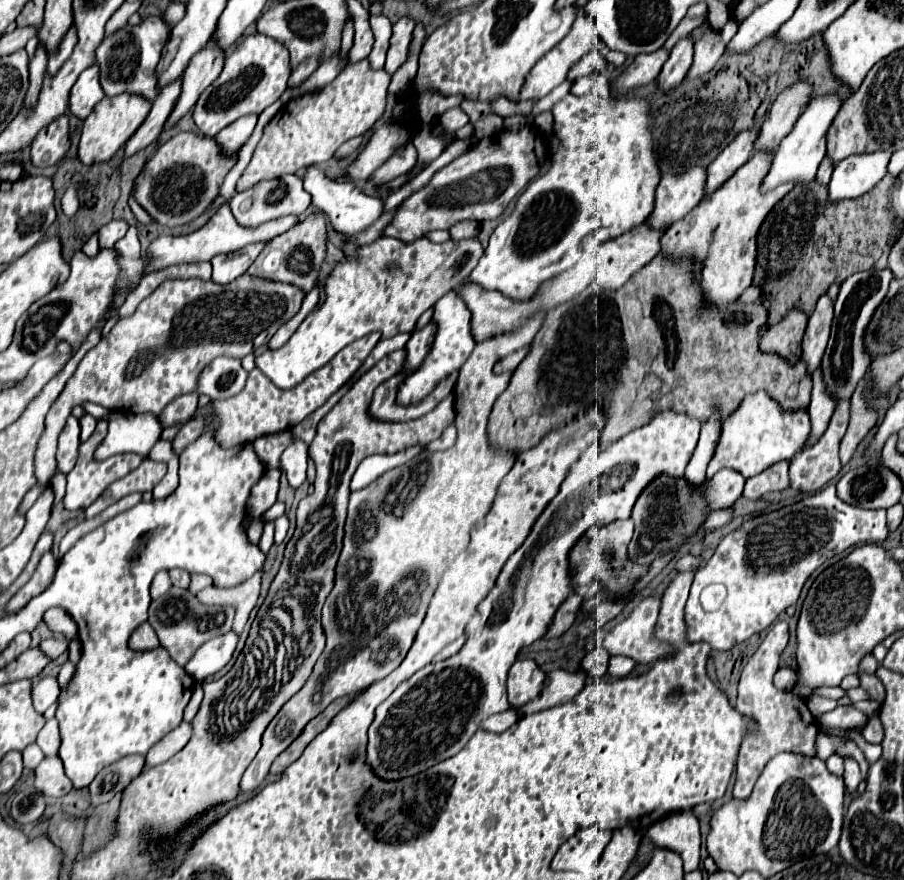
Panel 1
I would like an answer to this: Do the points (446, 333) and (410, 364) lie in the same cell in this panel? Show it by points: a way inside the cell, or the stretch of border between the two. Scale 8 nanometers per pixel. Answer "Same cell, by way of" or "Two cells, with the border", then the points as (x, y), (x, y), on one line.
Two cells, with the border (406, 374), (415, 371), (429, 352), (434, 332), (436, 331), (436, 327), (431, 322)

